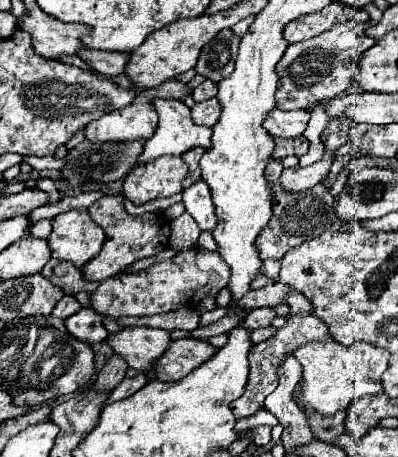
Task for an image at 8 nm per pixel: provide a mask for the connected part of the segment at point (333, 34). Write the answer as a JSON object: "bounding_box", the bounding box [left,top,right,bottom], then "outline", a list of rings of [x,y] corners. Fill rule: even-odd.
{"bounding_box":[276,19,376,111],"outline":[[[348,19],[314,39],[288,45],[278,63],[280,81],[276,91],[276,107],[284,111],[312,109],[316,103],[344,93],[350,87],[352,77],[358,73],[358,57],[374,43],[376,39],[362,33],[354,19]]]}

